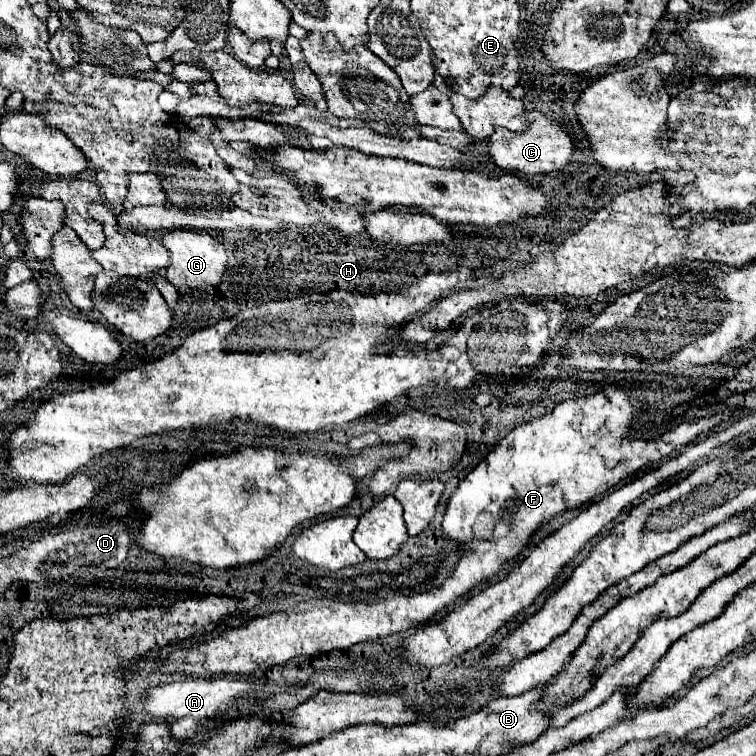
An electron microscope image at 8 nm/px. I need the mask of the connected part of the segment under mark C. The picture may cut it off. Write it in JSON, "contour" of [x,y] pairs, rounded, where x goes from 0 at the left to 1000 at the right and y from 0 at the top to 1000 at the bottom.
{"contour":[[[710,151],[708,159],[702,159],[697,164],[694,172],[679,175],[671,169],[657,169],[647,183],[647,214],[660,220],[663,225],[679,228],[679,230],[692,230],[692,233],[708,233],[708,230],[726,230],[734,225],[747,222],[747,217],[753,214],[761,193],[753,183],[753,177],[747,177],[742,164],[731,164],[729,159],[724,159],[718,151]]]}

